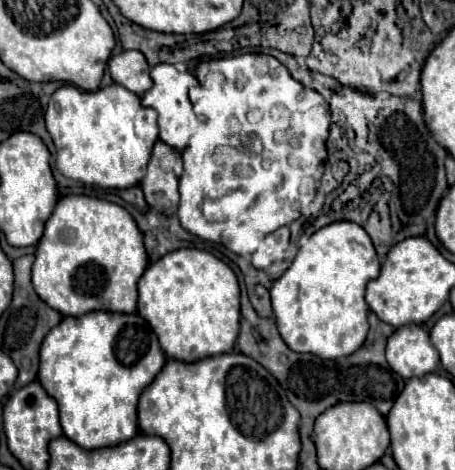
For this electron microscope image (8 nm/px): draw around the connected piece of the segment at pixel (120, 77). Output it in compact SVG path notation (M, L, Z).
M123 51L109 59L109 73L115 83L133 91L135 95L143 95L151 89L153 81L149 77L149 65L143 53Z

